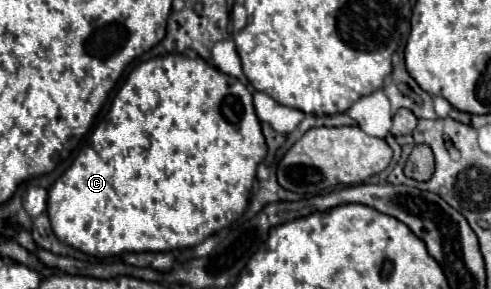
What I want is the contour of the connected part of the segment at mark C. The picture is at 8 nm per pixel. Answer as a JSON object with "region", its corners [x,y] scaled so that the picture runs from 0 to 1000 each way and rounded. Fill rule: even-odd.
{"region":[[[367,183],[312,197],[289,211],[281,232],[269,239],[257,287],[232,336],[220,391],[187,453],[183,509],[167,516],[151,550],[151,564],[106,640],[98,668],[98,751],[106,772],[106,799],[126,841],[187,889],[224,889],[224,882],[248,882],[248,875],[322,875],[395,855],[411,841],[420,820],[477,772],[497,737],[509,689],[513,633],[521,619],[521,578],[525,564],[538,557],[538,543],[542,543],[542,488],[534,467],[530,419],[517,391],[513,322],[501,308],[497,287],[489,287],[481,266],[448,253],[436,225],[428,225],[411,197],[383,197]]]}

